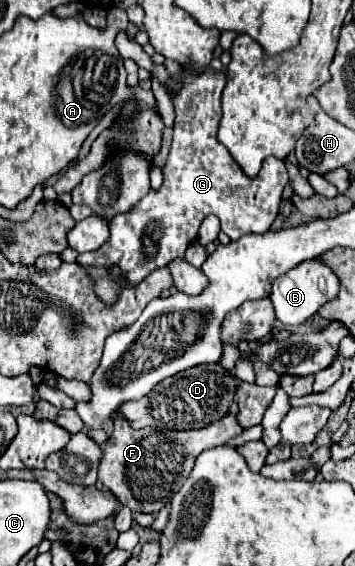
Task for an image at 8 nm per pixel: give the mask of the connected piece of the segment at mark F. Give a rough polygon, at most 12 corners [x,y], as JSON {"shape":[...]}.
{"shape":[[114,416],[98,480],[156,514],[202,450],[240,436],[236,416],[200,430],[132,428]]}

